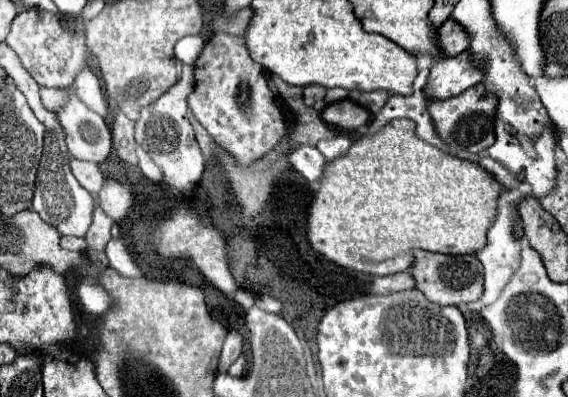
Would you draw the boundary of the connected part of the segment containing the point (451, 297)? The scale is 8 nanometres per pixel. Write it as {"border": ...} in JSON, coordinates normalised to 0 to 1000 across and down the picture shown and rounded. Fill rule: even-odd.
{"border":[[[732,630],[732,665],[725,675],[725,695],[732,700],[732,725],[754,746],[754,756],[775,766],[775,771],[806,771],[806,766],[827,766],[842,756],[852,736],[852,695],[845,675],[845,655],[838,645],[785,645],[785,640],[764,640],[750,630]]]}

